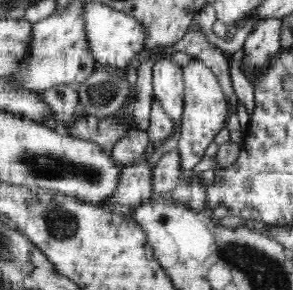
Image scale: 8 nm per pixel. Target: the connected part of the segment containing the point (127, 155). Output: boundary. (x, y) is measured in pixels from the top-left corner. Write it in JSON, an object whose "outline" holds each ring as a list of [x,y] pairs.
{"outline":[[[133,127],[132,130],[126,132],[124,138],[114,144],[110,154],[116,162],[122,162],[122,164],[137,163],[150,153],[152,146],[147,131]]]}

